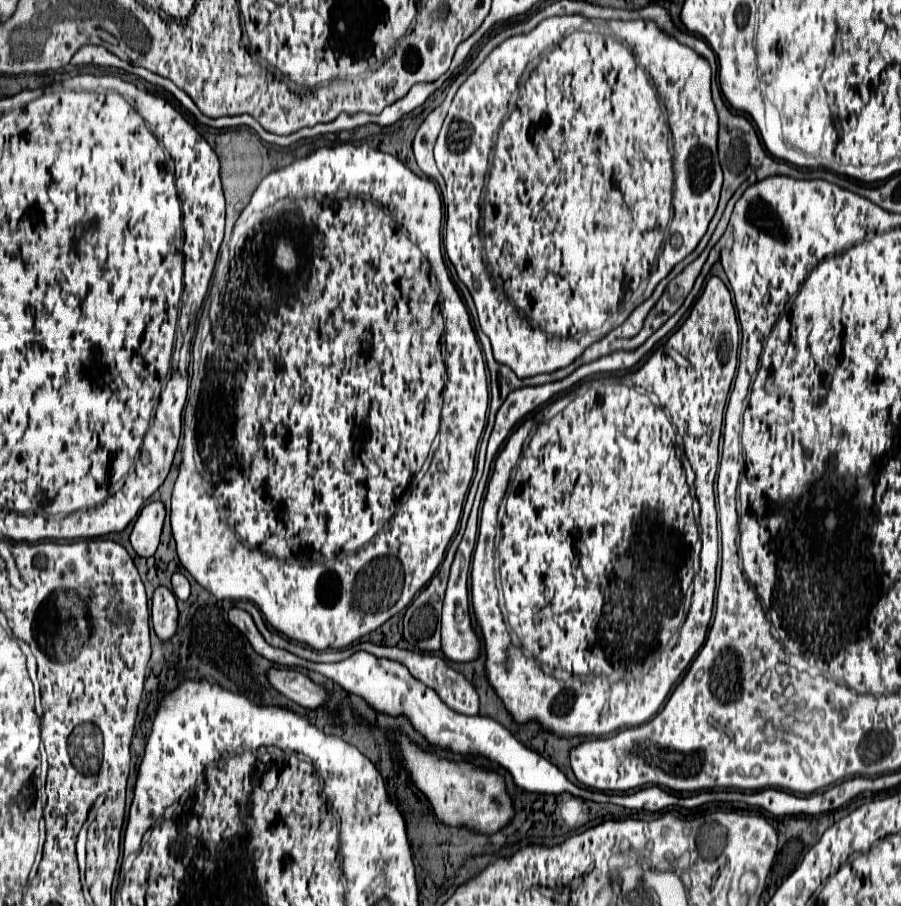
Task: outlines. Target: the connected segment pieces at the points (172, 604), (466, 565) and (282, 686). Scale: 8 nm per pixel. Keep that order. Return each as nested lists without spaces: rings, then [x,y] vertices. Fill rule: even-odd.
[[[158,587],[152,597],[152,625],[160,641],[170,641],[178,627],[176,597],[170,589]]]
[[[484,485],[480,487],[480,491],[476,493],[476,501],[472,507],[472,515],[468,519],[466,531],[464,531],[464,539],[456,551],[454,563],[452,563],[452,571],[450,571],[450,581],[448,581],[448,589],[446,589],[446,597],[444,597],[444,609],[442,609],[442,651],[450,661],[460,661],[460,663],[468,663],[468,661],[476,661],[480,657],[480,637],[476,635],[474,627],[472,627],[472,619],[470,619],[470,601],[468,601],[468,573],[470,573],[470,561],[472,561],[472,551],[476,545],[476,533],[478,533],[478,507],[482,503],[484,497]]]
[[[270,669],[268,679],[282,695],[308,709],[318,709],[330,699],[330,693],[322,685],[294,669]]]

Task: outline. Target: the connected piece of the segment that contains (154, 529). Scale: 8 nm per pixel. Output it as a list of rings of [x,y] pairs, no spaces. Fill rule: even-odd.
[[[154,501],[148,503],[132,529],[130,535],[130,543],[134,547],[134,551],[140,557],[152,557],[158,543],[160,543],[160,535],[162,535],[162,527],[164,527],[164,517],[166,517],[166,507],[162,501]]]

